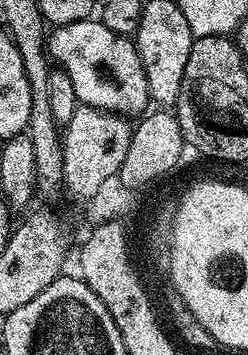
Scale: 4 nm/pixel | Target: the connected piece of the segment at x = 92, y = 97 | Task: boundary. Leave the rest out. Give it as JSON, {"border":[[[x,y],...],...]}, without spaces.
{"border":[[[87,17],[63,27],[54,27],[48,35],[48,55],[61,70],[68,73],[68,77],[72,77],[72,89],[76,89],[79,104],[112,111],[123,117],[138,117],[147,110],[146,103],[151,102],[151,97],[135,40],[120,33],[112,33],[112,29],[108,29],[108,25],[97,18]]]}

